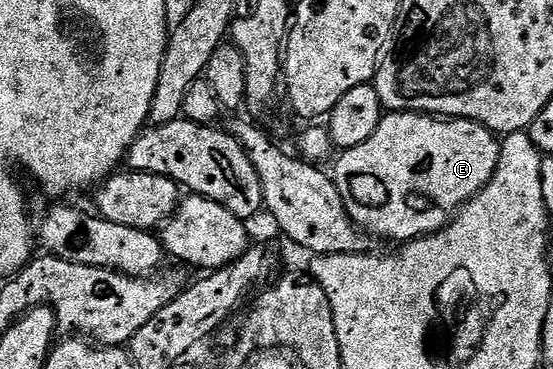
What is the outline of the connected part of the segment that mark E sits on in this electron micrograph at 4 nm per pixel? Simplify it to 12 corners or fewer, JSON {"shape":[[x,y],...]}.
{"shape":[[388,112],[335,159],[346,212],[403,244],[498,168],[469,118]]}

